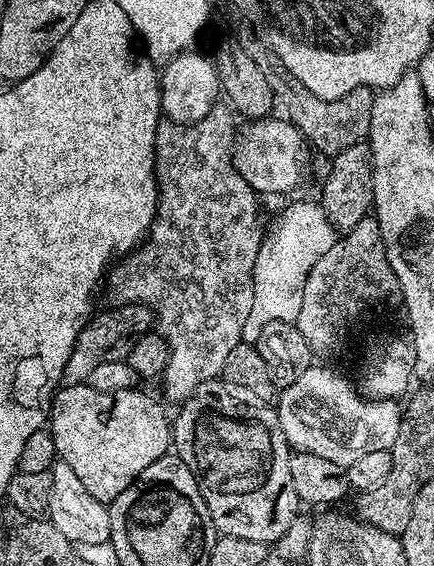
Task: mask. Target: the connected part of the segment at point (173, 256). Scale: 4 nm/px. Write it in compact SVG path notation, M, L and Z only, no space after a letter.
M217 104L206 117L191 124L181 124L171 120L161 121L160 127L156 129L156 182L160 186L156 218L148 230L148 237L131 254L123 255L106 274L106 287L108 286L108 294L113 298L113 303L135 304L151 308L155 329L170 344L170 364L166 364L162 383L164 382L165 392L176 401L176 404L184 403L198 388L198 384L206 384L211 378L219 378L223 375L226 360L230 352L234 352L234 348L241 342L246 316L253 307L255 261L258 260L266 230L265 227L260 227L260 206L256 203L258 194L238 174L238 169L235 167L233 147L237 139L238 122L237 119L236 121L232 119L232 116L234 117L234 110L231 105Z

